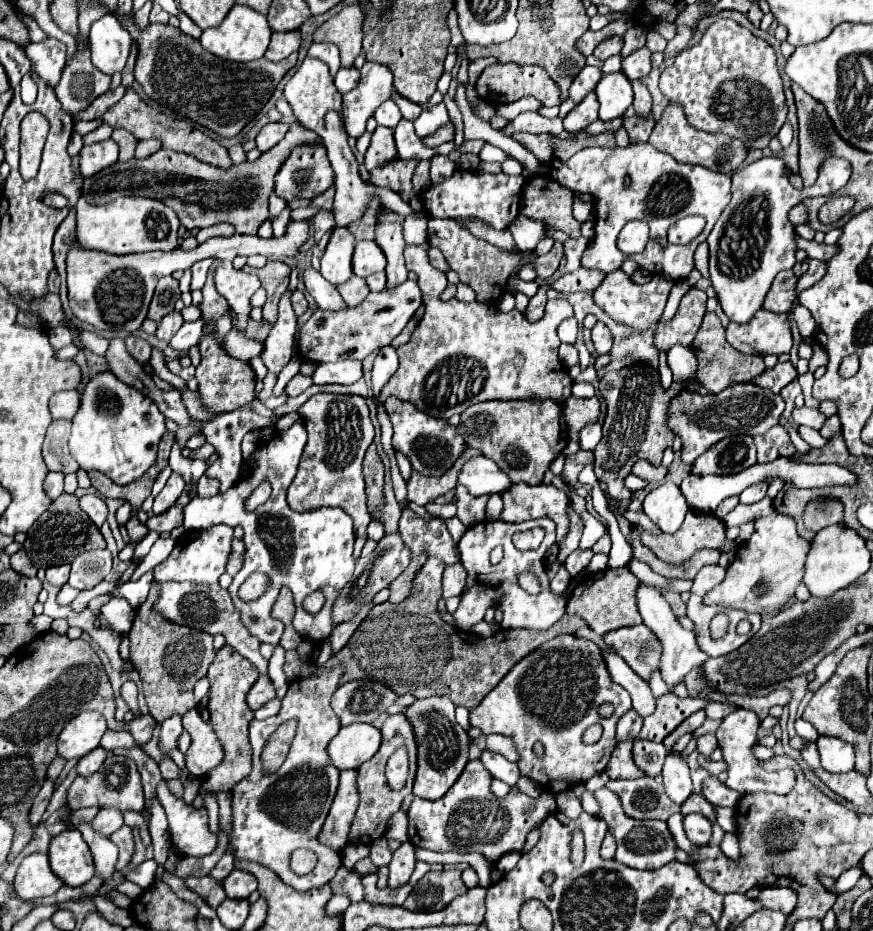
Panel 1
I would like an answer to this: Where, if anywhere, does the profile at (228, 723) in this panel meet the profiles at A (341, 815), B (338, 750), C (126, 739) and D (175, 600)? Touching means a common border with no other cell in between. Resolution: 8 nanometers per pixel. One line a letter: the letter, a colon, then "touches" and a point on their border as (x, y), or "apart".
A: apart
B: apart
C: apart
D: touches (244, 657)

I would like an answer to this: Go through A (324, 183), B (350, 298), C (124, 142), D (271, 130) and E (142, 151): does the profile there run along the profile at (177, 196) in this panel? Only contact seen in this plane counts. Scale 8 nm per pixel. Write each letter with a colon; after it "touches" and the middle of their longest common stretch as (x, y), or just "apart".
A: touches (287, 158)
B: apart
C: touches (126, 160)
D: touches (278, 141)
E: touches (148, 155)

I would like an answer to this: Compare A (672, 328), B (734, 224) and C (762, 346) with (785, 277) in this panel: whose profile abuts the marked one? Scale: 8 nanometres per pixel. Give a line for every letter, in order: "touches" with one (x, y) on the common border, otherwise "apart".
A: apart
B: touches (771, 284)
C: touches (774, 311)

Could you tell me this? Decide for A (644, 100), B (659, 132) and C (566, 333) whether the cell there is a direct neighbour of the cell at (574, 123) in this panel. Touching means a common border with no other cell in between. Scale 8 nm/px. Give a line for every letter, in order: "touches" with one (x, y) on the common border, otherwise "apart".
A: apart
B: apart
C: apart

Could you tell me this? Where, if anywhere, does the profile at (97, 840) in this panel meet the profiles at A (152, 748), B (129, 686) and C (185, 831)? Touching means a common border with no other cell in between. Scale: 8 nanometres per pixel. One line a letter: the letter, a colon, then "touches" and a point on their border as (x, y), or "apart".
A: apart
B: apart
C: apart

